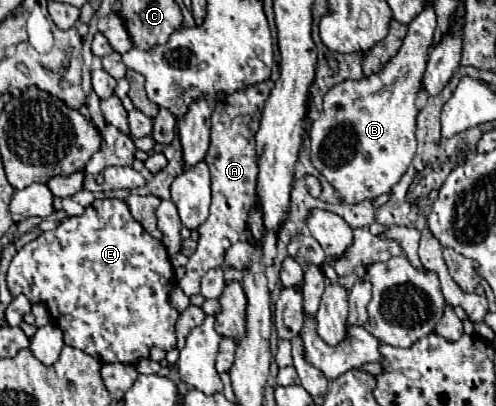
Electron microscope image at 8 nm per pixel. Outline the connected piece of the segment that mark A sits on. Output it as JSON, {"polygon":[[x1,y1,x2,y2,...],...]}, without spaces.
{"polygon":[[264,80,262,84,256,84,256,88,248,88,246,92,236,92,228,96,224,102,218,102,212,112,212,134,210,134,210,148,206,154,206,164,210,168,212,176,212,204,210,204,210,216,204,224,198,226,200,240,196,252,190,256,186,264,186,274,182,280,178,280,178,286,184,290,184,294,196,296,200,294,200,280,210,270,222,264,224,252,240,240,240,236,246,230,246,220,250,214,250,208,256,198,256,148,254,148,254,136,258,132,260,122,260,106,270,96,274,82]]}

